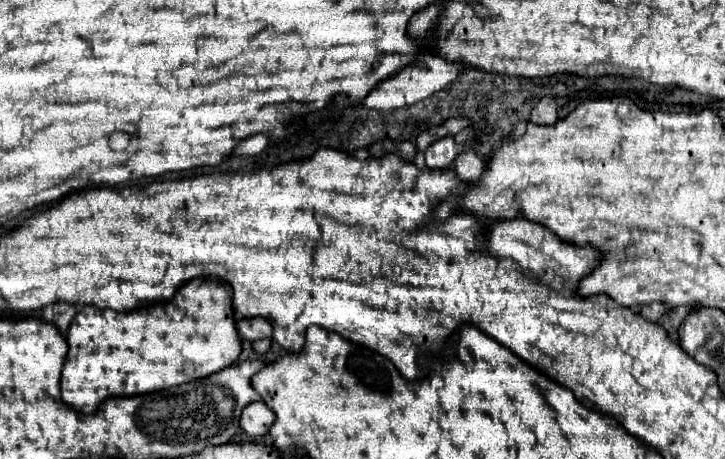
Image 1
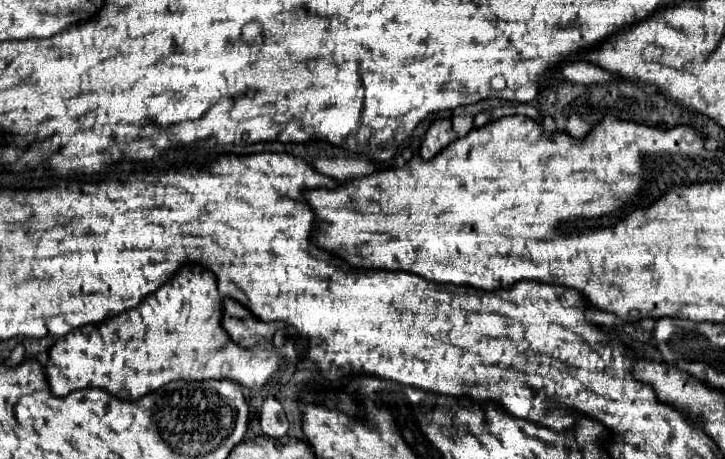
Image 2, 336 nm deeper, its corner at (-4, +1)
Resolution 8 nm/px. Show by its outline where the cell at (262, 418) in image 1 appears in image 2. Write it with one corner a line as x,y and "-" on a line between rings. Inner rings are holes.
268,395
264,405
262,405
260,427
262,427
264,435
274,437
274,439
284,437
286,431
288,431
288,419
284,415
284,409
282,409
282,405
272,395

